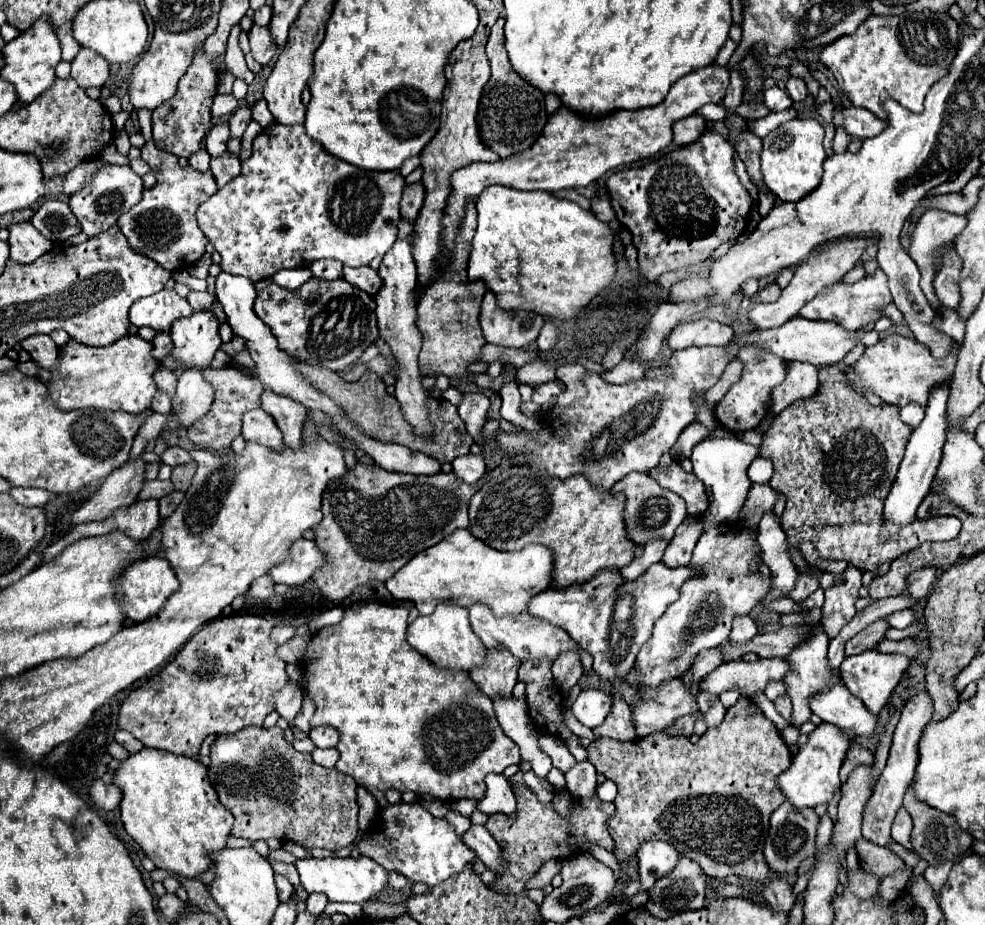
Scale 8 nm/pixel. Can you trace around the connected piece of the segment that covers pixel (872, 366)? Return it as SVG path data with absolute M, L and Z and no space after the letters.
M889 334L887 338L879 340L875 346L865 348L863 358L853 366L857 372L855 374L847 372L847 378L853 384L853 388L857 388L857 392L863 394L865 390L871 390L885 404L895 404L897 408L903 408L909 402L927 406L931 390L951 382L957 364L957 352L959 352L959 342L953 342L953 348L945 358L933 358L931 350L925 344L913 338L903 338L899 334Z

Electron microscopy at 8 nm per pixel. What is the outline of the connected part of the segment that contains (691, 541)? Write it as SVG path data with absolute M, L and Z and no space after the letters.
M687 518L681 528L677 528L673 540L669 542L665 554L663 554L663 564L669 568L679 568L679 566L689 566L693 548L703 534L703 518Z

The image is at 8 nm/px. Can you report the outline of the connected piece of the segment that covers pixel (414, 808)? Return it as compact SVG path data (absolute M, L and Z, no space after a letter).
M413 802L413 804L389 804L377 820L377 826L373 830L369 830L361 842L359 842L359 852L361 856L369 856L371 860L375 860L379 866L383 866L387 872L399 872L403 874L411 884L413 882L425 882L429 886L435 886L443 880L447 880L451 874L469 870L475 862L475 852L469 850L461 838L455 834L455 828L445 820L445 818L433 818L421 804Z

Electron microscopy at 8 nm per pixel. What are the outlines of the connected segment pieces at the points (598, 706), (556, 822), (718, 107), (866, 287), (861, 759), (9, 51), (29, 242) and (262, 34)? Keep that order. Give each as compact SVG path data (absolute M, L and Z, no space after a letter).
M583 690L577 700L571 706L575 718L587 726L587 728L595 728L599 726L605 716L611 710L611 696L605 694L603 690Z
M517 786L515 796L517 796L515 816L491 814L489 820L485 822L485 828L493 834L493 838L501 846L503 860L507 862L507 866L497 874L491 890L503 894L511 894L511 892L521 894L525 892L529 876L533 876L545 860L551 858L567 860L571 854L575 854L577 850L585 850L591 844L597 844L605 850L613 850L613 838L609 836L607 830L607 820L615 812L613 802L603 802L597 796L589 800L573 800L571 806L573 820L567 822L555 812L553 804L541 804L527 786Z
M709 103L701 107L696 113L701 114L708 121L714 122L723 120L727 115L727 110L722 104Z
M877 270L873 276L865 276L863 280L855 282L855 284L837 282L837 284L825 288L825 292L819 292L817 298L807 302L799 310L799 316L807 318L807 320L833 320L837 324L843 324L847 330L857 330L857 328L867 326L869 322L877 322L881 318L879 308L889 302L891 302L891 292L887 286L887 276Z
M851 742L849 750L847 750L847 754L845 754L843 766L841 766L841 780L845 782L847 776L849 776L857 766L861 766L861 764L871 766L871 762L873 762L873 754L871 754L865 746L861 746L861 744L857 744L857 742Z
M45 18L37 20L33 28L25 30L21 36L7 42L1 54L5 62L1 68L1 78L15 86L17 100L21 104L29 104L31 100L35 100L41 92L45 92L53 84L55 66L61 62L61 46L59 46L57 34L53 32L53 28L49 28L49 20Z
M29 222L9 224L7 230L9 230L9 240L7 242L11 246L11 256L9 258L13 258L19 264L29 264L29 262L37 260L41 254L49 252L49 248L53 246Z
M253 24L251 32L249 32L249 42L251 42L251 56L267 66L269 60L275 56L277 52L277 44L275 44L275 38L271 36L271 30L265 28L265 26L257 26Z

